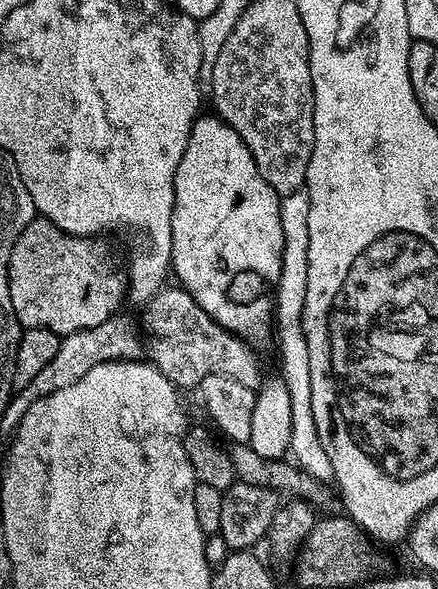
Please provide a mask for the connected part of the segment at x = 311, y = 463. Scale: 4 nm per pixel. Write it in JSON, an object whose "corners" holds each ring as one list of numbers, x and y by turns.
{"corners":[[306,191,288,193,280,200,283,258,281,275,273,294,273,337,279,340,279,367,285,387,289,391,289,419,291,420,290,456,294,464,317,483,334,482,333,463,321,447,317,423,313,423,313,386,309,376,309,343,303,330,305,283,309,279,309,195]]}

